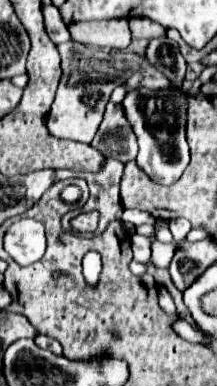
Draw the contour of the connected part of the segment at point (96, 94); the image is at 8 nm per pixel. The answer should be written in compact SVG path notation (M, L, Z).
M68 41L58 47L62 57L62 79L60 79L54 105L48 113L48 129L58 139L90 143L102 123L104 109L110 101L114 87L124 85L128 81L128 75L134 73L134 67L138 67L138 61L136 61L136 55L128 51L104 55L102 49L88 47L88 45L86 45L86 51L80 53L78 45L82 43Z

